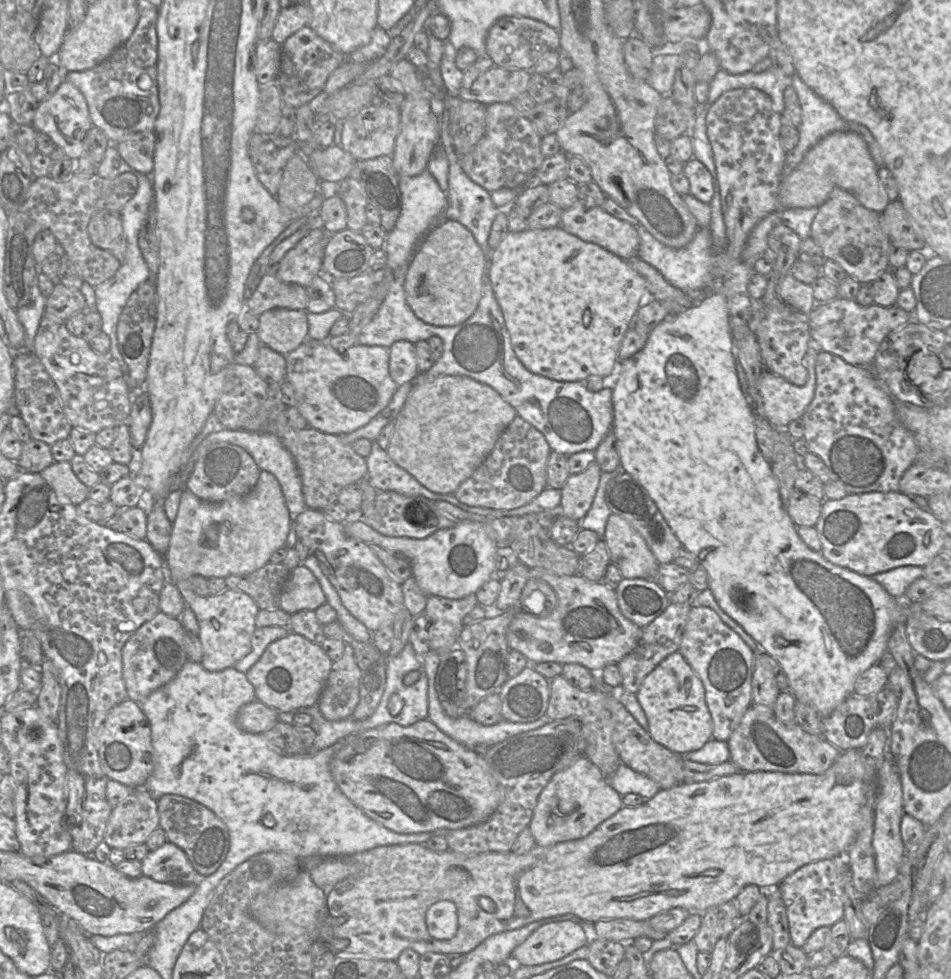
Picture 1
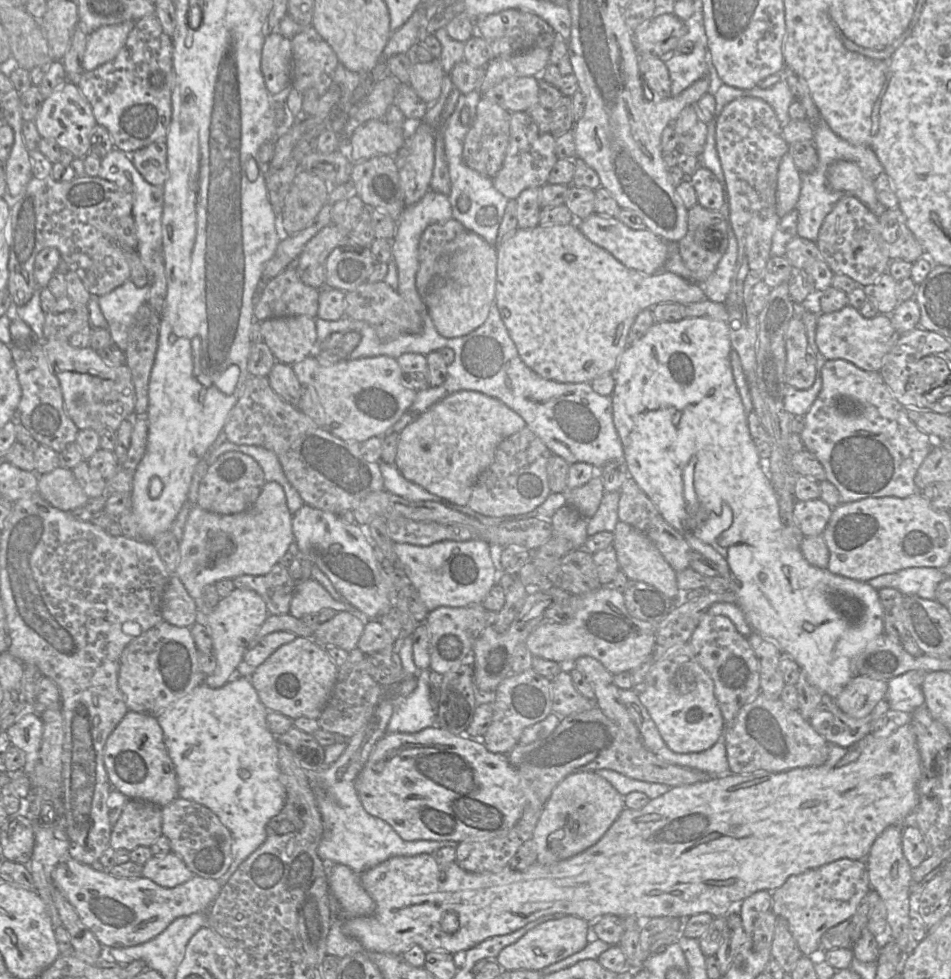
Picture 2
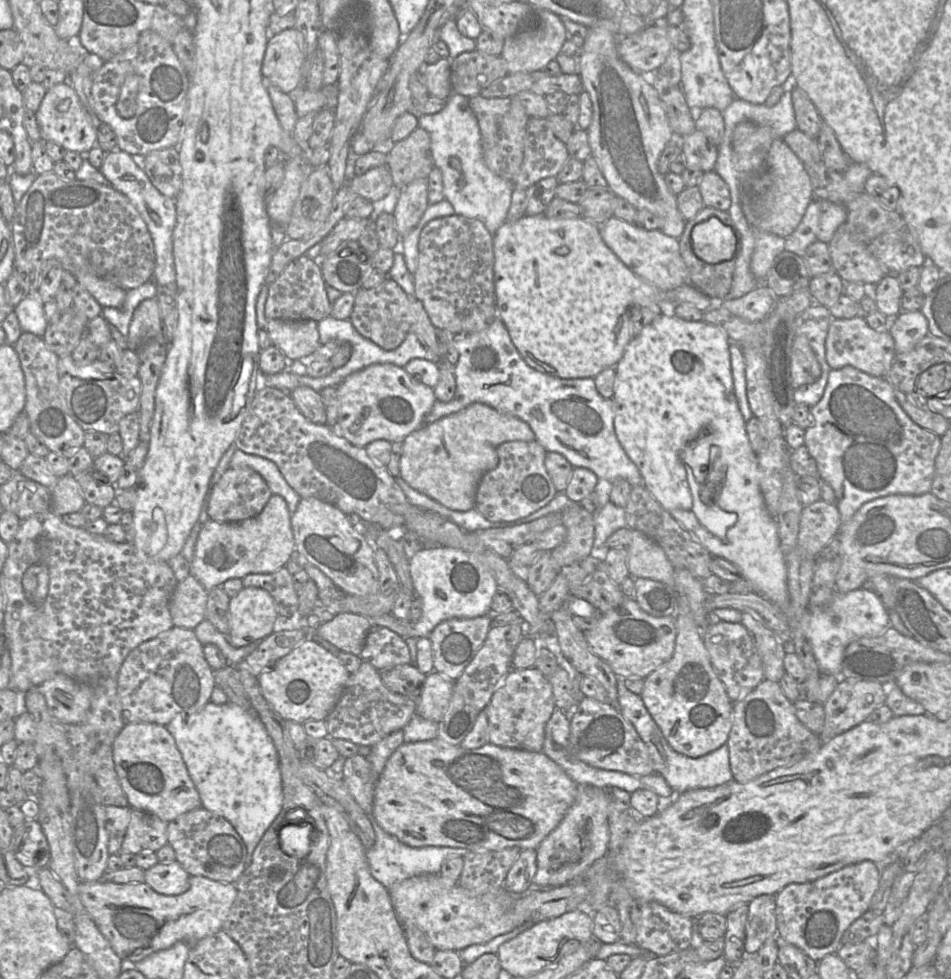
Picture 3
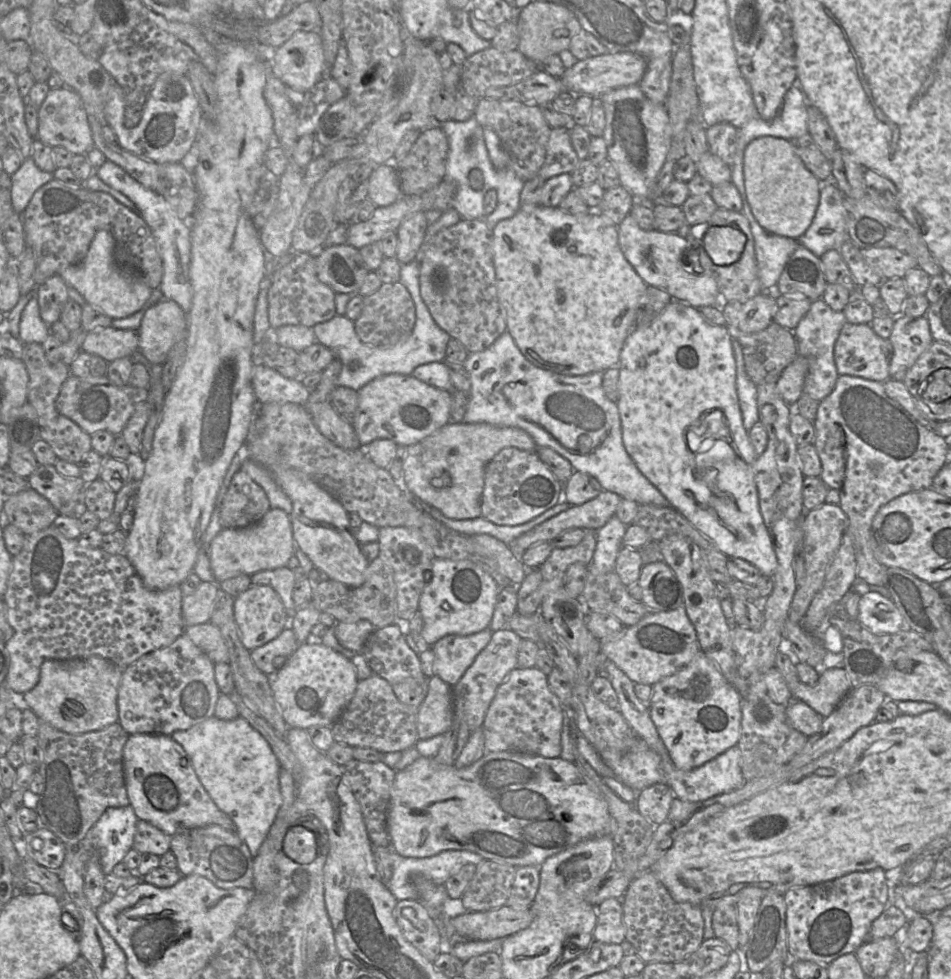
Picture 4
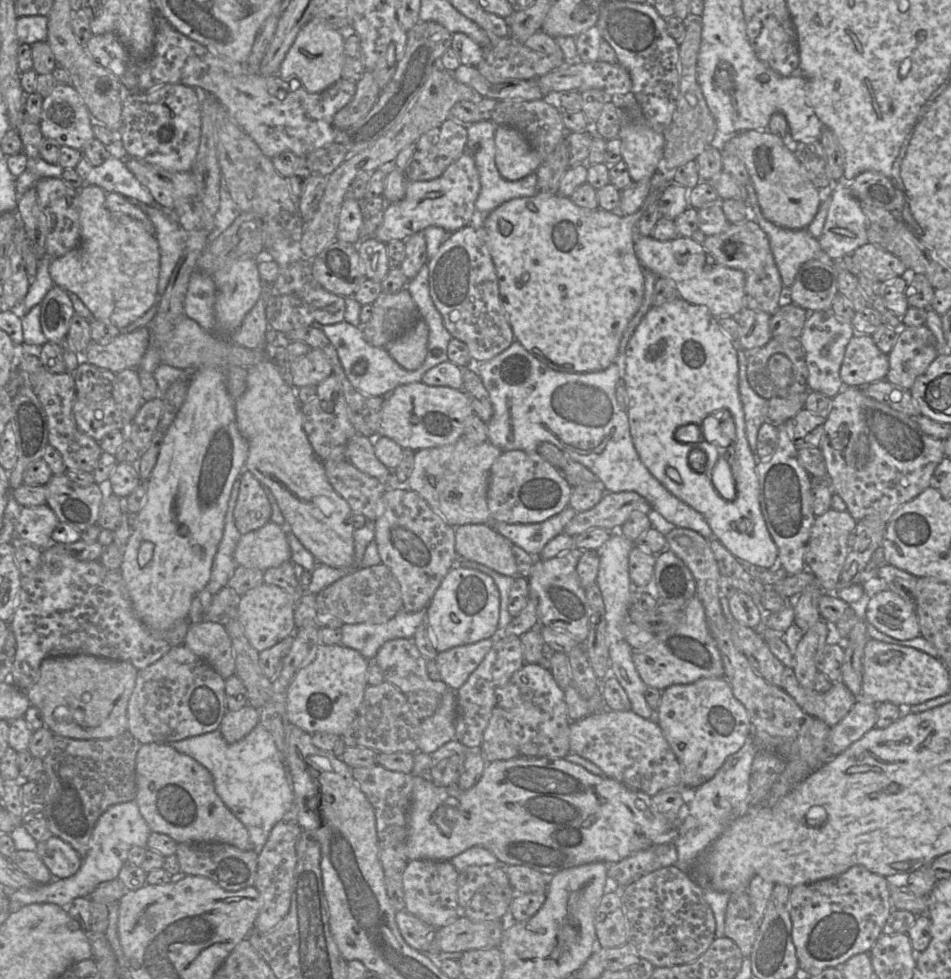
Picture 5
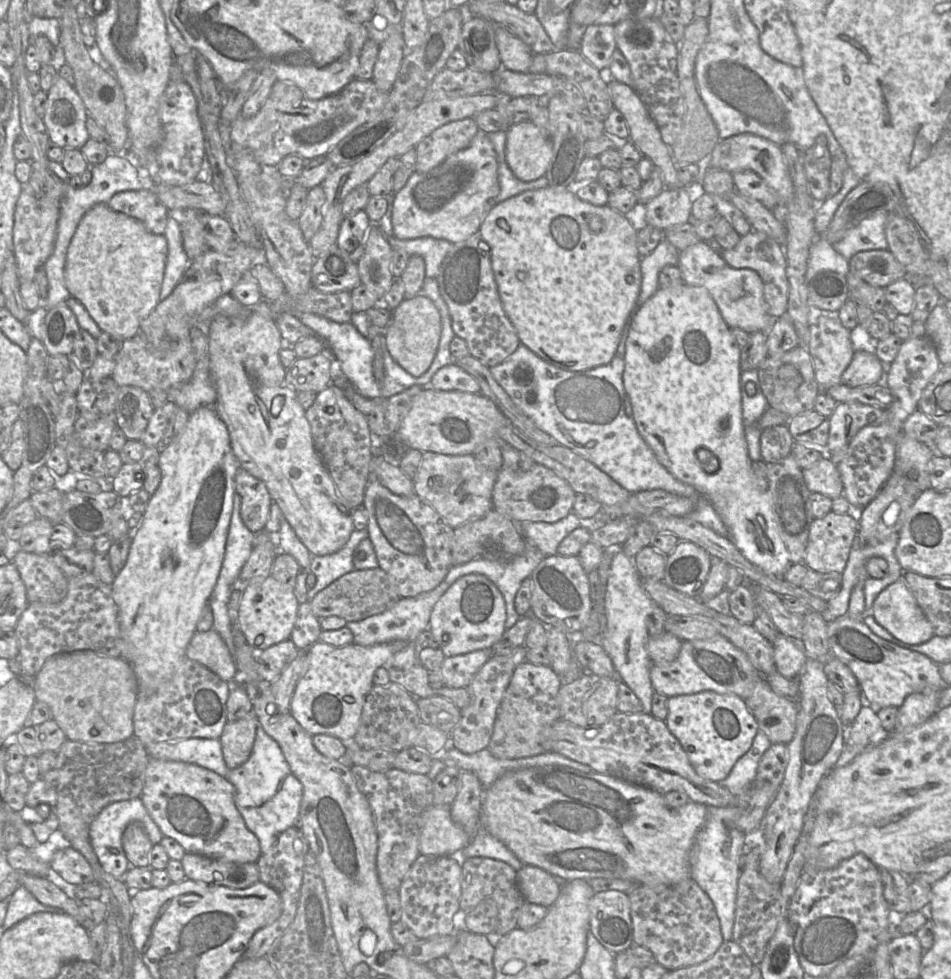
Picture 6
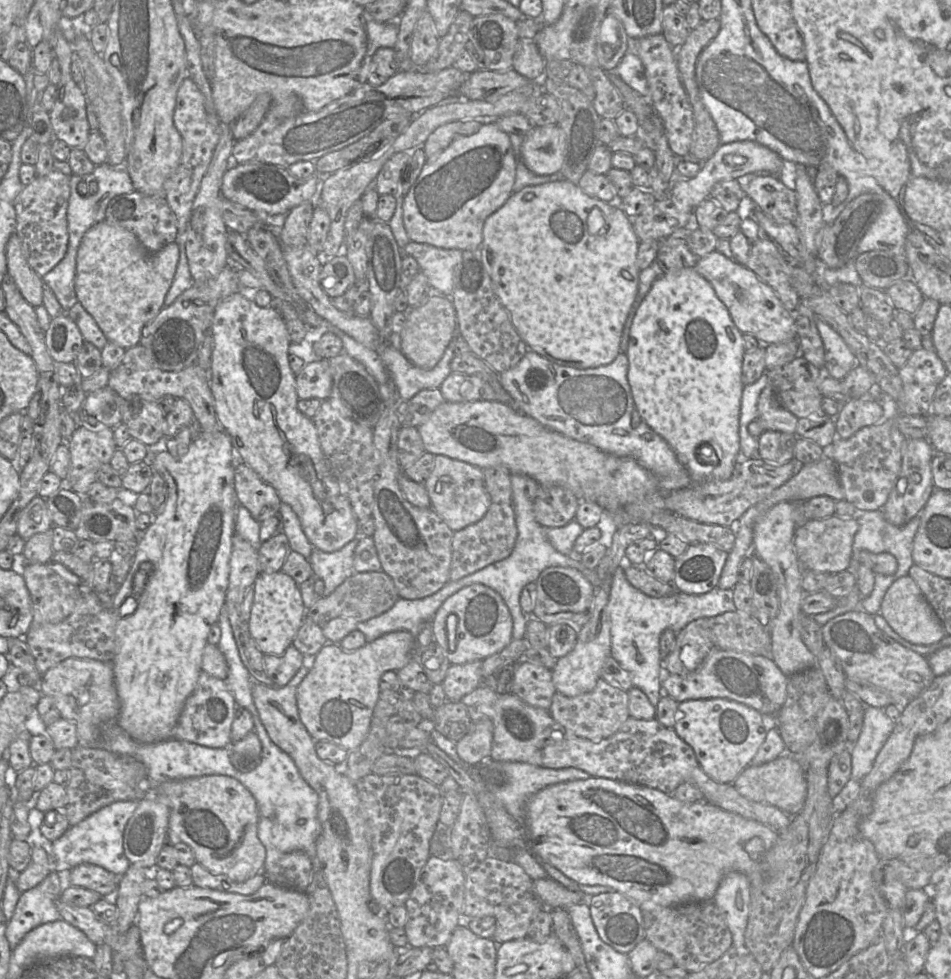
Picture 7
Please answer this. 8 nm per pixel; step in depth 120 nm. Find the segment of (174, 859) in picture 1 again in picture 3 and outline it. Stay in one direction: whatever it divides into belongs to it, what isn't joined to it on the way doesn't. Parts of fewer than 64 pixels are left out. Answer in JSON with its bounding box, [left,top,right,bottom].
[144,860,190,895]

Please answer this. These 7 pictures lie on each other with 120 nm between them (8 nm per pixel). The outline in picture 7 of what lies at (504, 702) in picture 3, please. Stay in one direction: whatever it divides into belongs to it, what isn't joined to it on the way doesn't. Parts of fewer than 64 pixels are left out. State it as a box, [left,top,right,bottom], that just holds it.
[512,661,556,711]

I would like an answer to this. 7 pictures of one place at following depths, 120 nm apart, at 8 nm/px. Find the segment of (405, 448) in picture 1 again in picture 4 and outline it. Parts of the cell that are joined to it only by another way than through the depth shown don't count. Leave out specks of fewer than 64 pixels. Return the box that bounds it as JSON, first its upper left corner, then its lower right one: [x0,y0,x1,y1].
[403,423,538,520]

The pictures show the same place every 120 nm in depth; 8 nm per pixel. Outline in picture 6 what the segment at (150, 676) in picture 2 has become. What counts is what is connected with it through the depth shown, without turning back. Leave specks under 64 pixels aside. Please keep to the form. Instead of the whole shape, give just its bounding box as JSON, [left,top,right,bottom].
[134,656,230,744]

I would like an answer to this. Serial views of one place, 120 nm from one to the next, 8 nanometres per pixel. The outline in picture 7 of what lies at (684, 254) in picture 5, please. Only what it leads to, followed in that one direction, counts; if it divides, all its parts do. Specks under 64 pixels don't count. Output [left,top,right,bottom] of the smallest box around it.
[694,250,797,345]

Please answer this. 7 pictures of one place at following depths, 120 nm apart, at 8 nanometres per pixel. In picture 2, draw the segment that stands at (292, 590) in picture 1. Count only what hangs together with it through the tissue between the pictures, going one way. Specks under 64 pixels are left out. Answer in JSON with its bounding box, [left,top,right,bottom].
[290,578,370,625]

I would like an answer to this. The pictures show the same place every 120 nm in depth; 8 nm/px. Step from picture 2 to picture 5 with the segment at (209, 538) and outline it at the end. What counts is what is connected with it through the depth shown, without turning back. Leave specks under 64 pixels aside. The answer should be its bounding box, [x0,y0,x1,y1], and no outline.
[234,521,291,571]

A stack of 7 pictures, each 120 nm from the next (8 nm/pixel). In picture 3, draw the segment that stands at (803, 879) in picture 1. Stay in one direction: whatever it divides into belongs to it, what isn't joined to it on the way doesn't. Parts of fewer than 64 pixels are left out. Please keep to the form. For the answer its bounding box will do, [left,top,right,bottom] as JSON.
[776,861,882,962]

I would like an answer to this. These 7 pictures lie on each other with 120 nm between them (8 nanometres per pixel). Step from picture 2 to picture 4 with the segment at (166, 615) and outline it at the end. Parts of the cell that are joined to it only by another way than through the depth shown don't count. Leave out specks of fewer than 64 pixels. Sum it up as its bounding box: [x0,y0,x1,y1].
[182,581,219,627]

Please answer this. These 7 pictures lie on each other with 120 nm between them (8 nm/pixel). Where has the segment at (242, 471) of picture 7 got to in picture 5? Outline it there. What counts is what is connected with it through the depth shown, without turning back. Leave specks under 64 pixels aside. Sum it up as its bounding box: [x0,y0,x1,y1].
[233,469,271,534]

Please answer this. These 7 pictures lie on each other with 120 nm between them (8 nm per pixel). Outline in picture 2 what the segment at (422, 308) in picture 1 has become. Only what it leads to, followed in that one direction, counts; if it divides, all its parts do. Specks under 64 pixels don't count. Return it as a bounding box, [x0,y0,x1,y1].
[422,230,496,338]

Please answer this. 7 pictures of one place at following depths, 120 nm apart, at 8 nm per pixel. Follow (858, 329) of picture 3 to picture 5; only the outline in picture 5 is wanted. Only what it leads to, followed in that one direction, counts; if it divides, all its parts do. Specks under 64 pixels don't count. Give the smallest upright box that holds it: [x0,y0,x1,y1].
[840,335,889,387]

